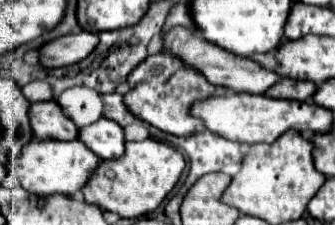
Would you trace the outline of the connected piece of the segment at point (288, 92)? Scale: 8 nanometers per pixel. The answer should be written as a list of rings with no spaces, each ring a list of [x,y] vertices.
[[[281,78],[275,86],[271,86],[265,94],[271,98],[287,98],[287,100],[309,100],[315,94],[317,86],[313,82],[295,82],[291,78]]]

